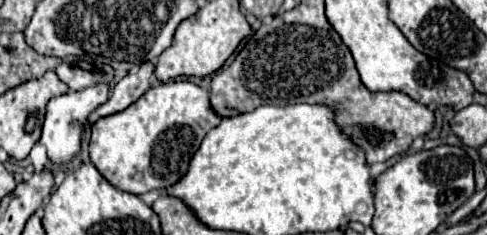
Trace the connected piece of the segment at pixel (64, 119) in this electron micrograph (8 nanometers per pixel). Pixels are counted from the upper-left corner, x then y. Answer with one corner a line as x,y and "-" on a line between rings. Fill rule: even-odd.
100,83
94,87
86,87
82,91
68,91
64,95
52,97
46,109
46,121
42,127
42,137
40,143
46,147
50,161
54,163
64,163
70,161
78,151
80,151
80,133
82,133
82,125
86,123
86,117
102,103
108,101
108,85

